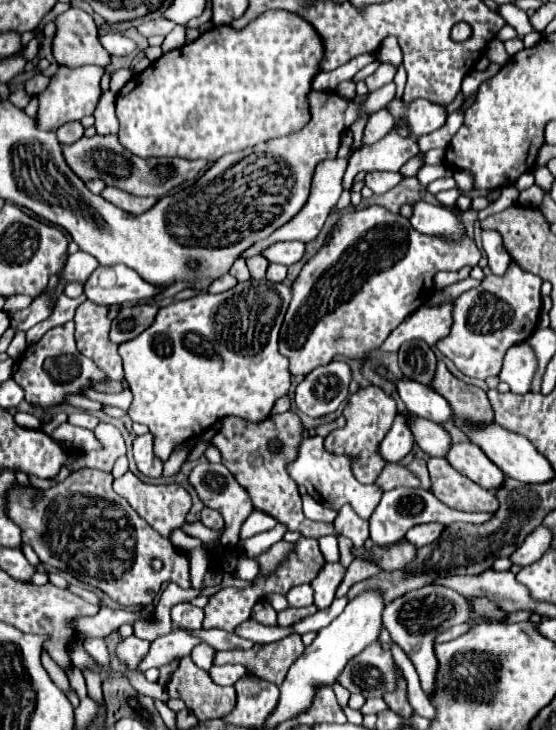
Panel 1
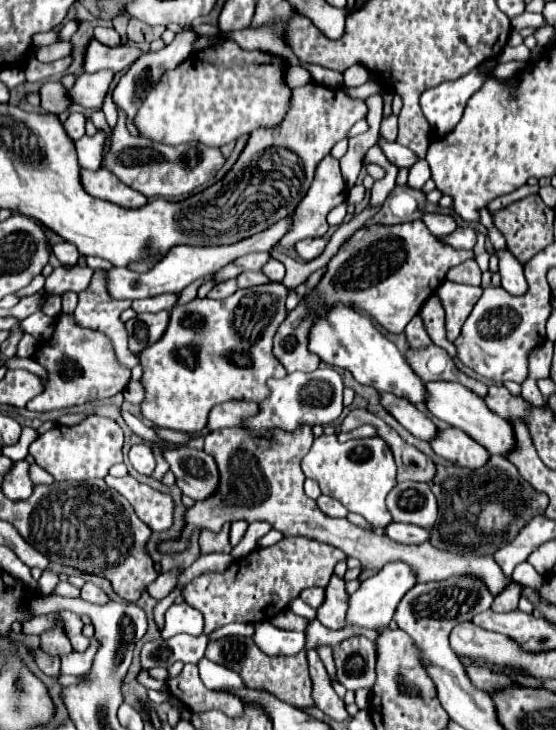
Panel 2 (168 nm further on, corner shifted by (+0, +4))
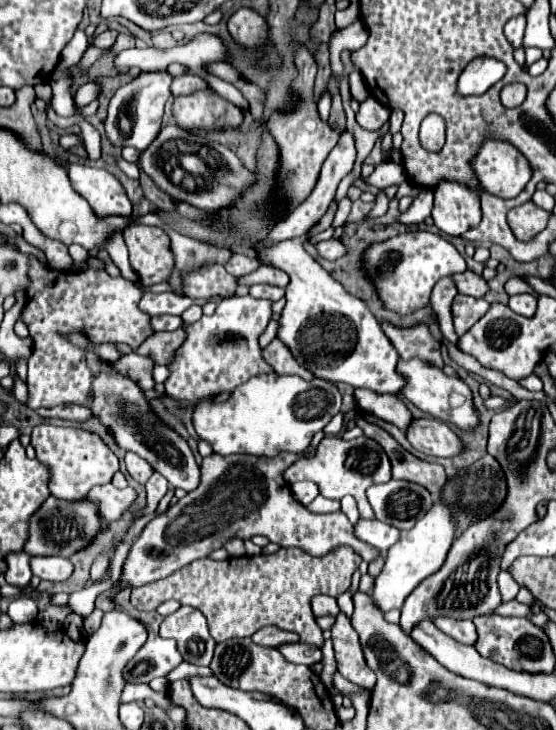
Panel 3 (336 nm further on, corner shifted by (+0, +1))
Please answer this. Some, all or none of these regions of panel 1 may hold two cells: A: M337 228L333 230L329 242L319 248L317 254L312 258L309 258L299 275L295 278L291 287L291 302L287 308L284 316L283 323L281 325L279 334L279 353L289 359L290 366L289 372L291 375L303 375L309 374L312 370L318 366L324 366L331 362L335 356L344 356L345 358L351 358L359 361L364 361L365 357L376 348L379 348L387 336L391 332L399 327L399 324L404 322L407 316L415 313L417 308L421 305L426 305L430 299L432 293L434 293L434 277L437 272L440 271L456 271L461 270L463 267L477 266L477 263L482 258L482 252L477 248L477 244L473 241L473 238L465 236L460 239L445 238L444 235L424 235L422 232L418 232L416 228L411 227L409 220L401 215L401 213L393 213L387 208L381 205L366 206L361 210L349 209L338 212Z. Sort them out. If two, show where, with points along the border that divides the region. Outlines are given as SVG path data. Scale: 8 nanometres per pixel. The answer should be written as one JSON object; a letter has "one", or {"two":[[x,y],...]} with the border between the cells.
{"A":"one"}

